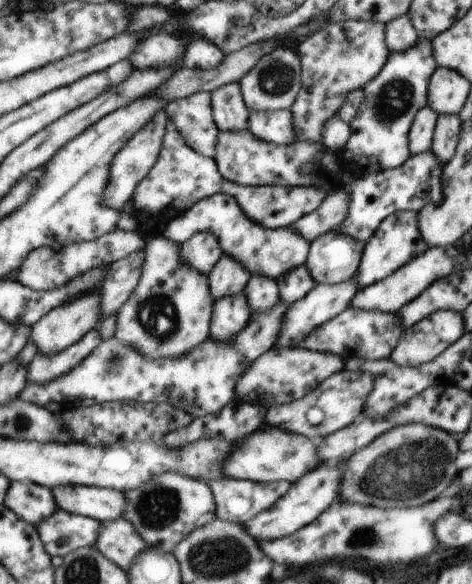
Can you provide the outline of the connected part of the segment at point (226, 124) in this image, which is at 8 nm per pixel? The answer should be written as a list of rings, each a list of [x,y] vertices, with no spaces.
[[[238,81],[219,86],[210,93],[211,114],[217,130],[246,130],[249,116]]]

